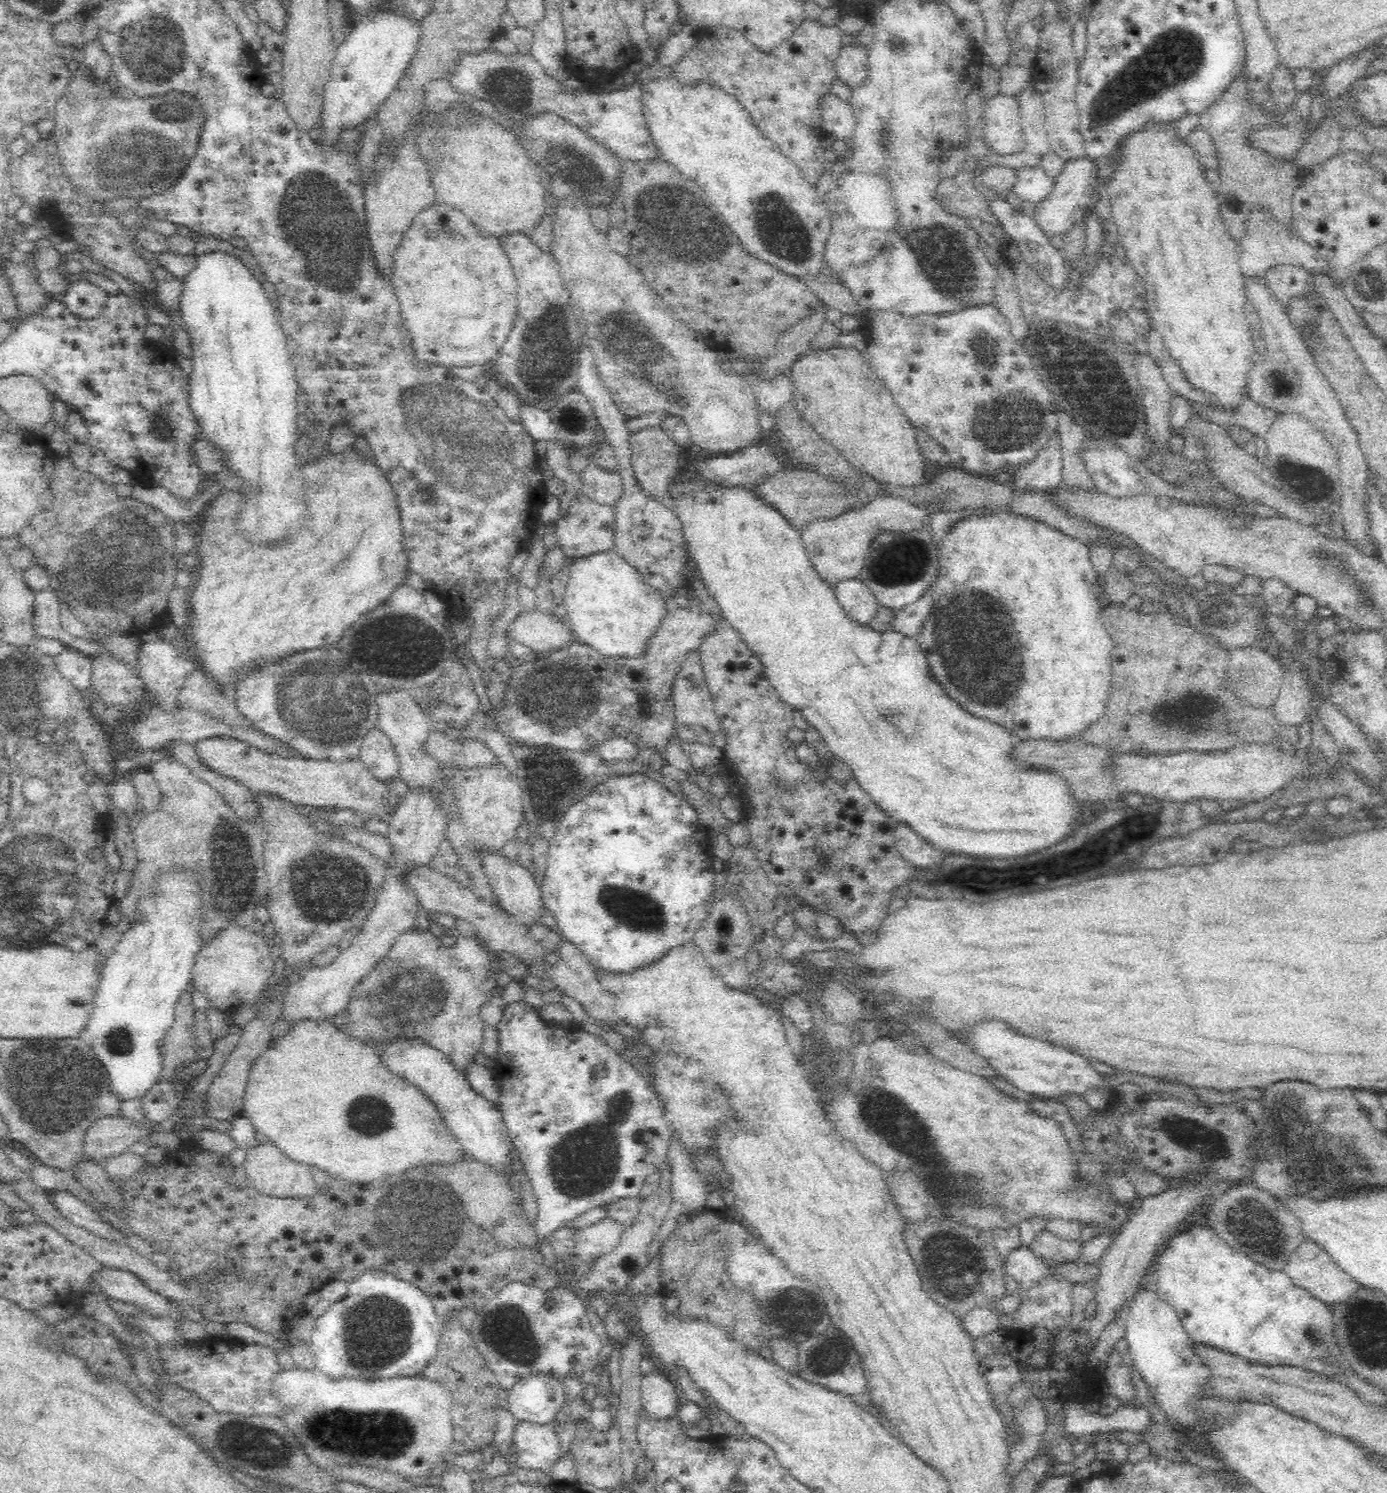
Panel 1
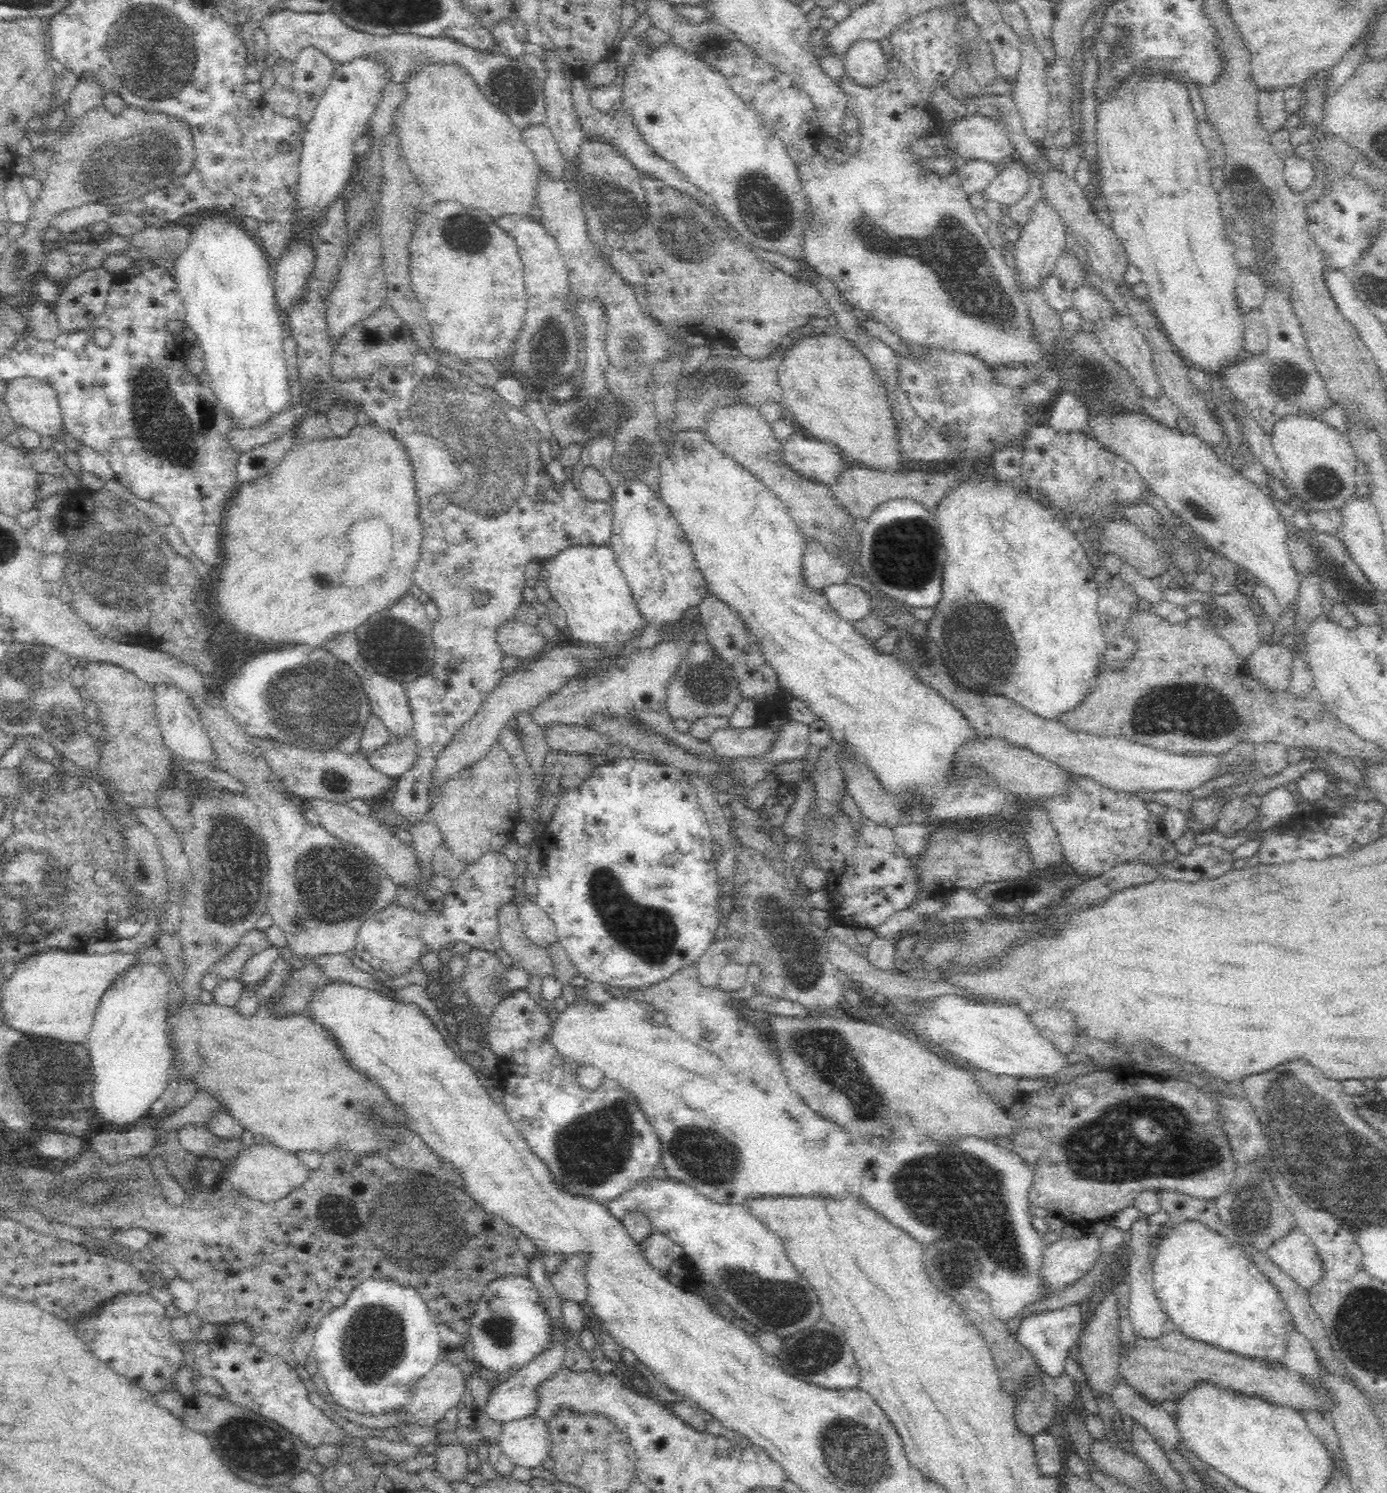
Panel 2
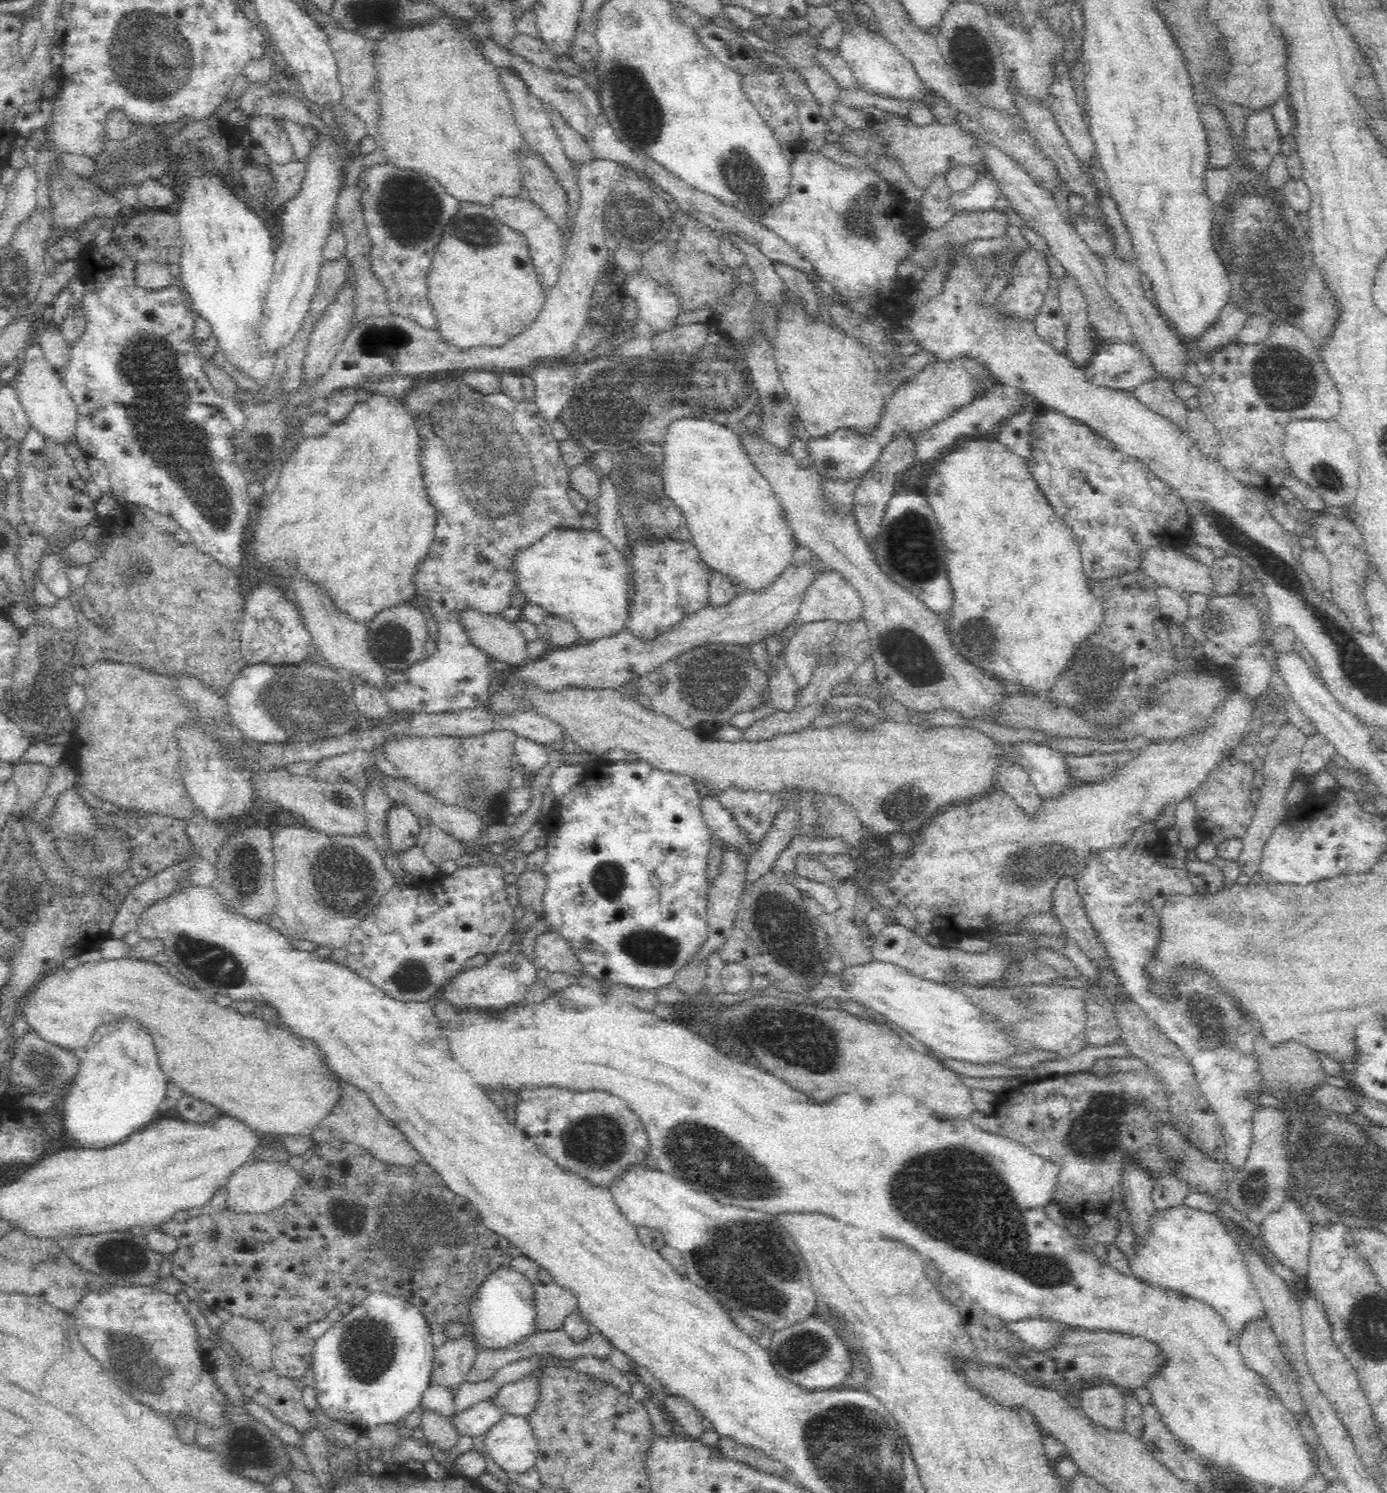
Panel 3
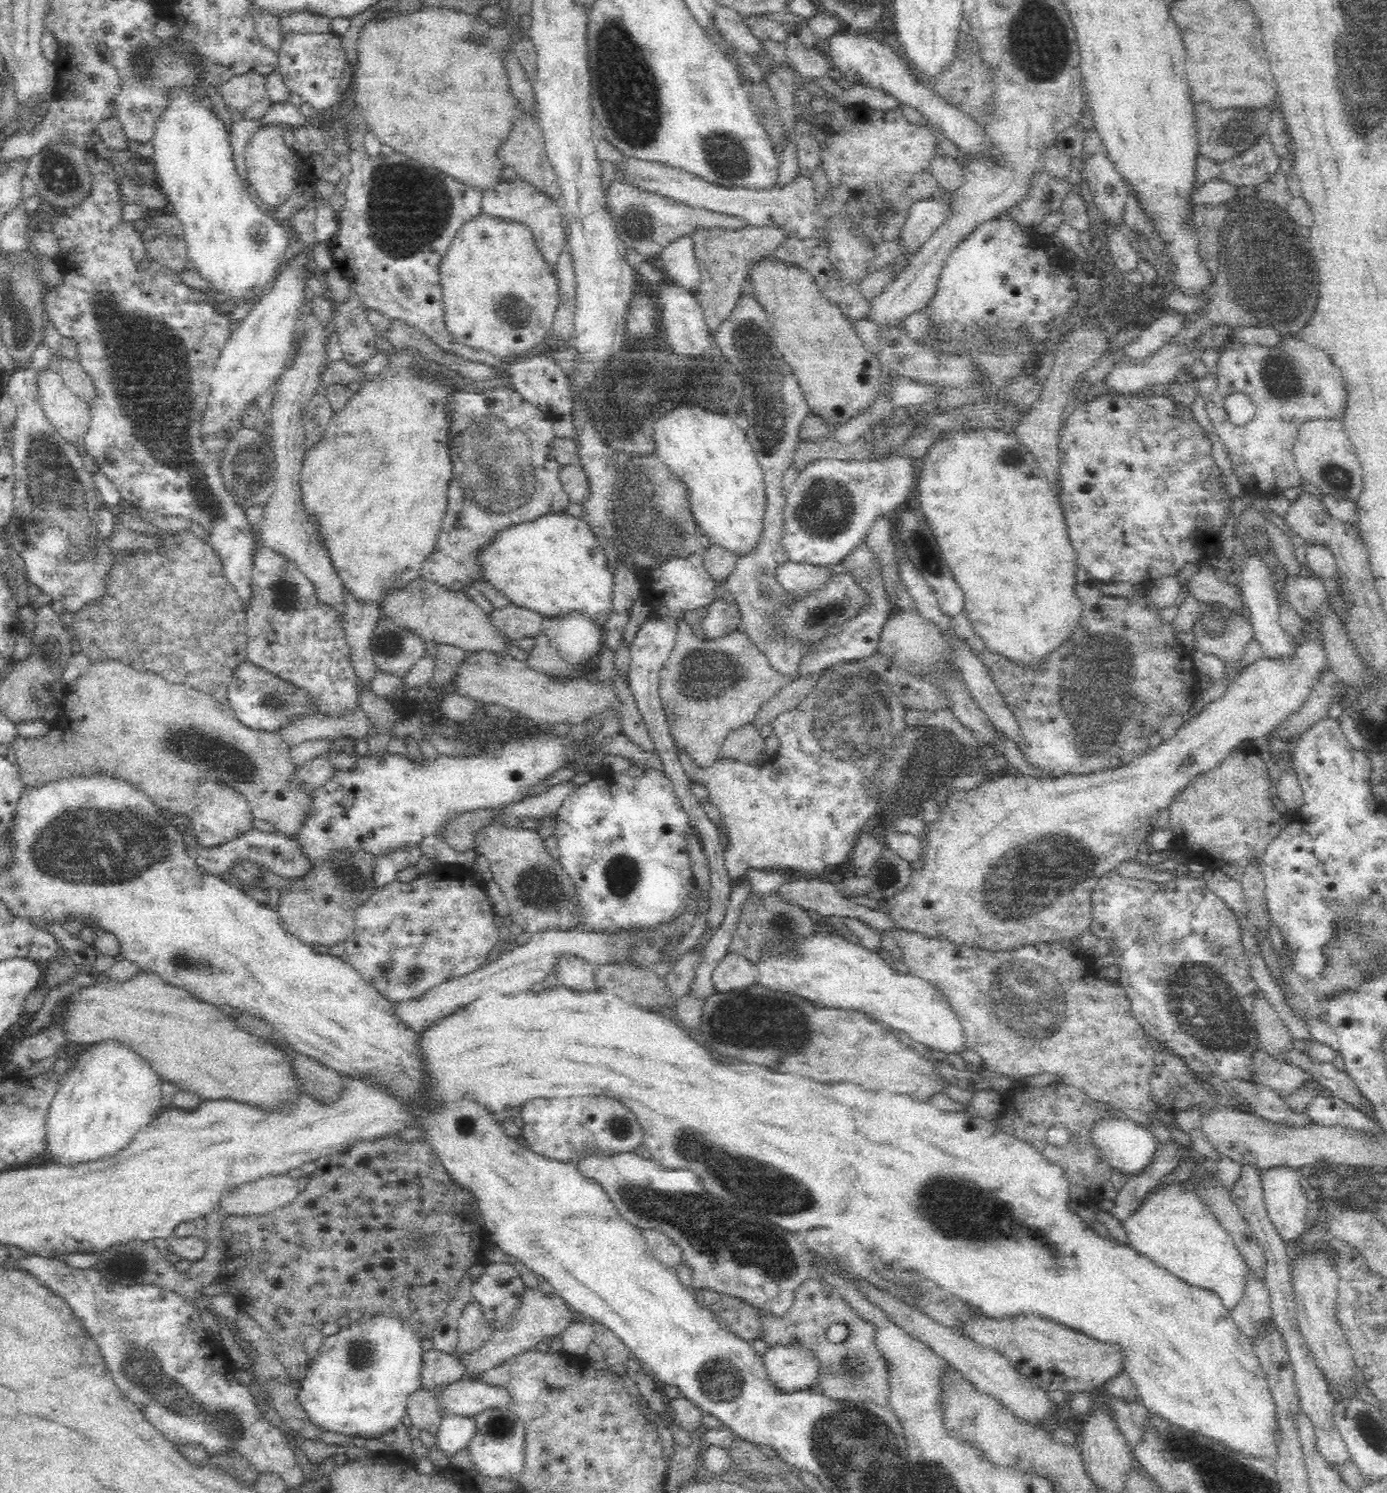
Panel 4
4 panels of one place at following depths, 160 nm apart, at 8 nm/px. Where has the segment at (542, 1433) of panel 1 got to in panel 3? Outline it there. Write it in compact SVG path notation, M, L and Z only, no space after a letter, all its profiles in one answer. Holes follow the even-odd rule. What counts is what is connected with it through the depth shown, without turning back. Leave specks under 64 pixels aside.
M509 1413L499 1424L492 1426L484 1437L484 1450L487 1450L496 1464L512 1476L535 1466L539 1450L538 1437L528 1417Z

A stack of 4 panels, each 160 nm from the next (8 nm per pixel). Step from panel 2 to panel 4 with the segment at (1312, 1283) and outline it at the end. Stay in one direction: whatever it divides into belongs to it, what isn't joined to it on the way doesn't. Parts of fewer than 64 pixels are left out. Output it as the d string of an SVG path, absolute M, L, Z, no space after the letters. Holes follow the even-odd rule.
M1270 1168L1262 1170L1261 1184L1263 1188L1263 1198L1267 1217L1270 1219L1276 1234L1283 1244L1292 1244L1296 1242L1302 1232L1306 1230L1306 1209L1307 1198L1305 1191L1300 1186L1301 1172L1294 1168Z

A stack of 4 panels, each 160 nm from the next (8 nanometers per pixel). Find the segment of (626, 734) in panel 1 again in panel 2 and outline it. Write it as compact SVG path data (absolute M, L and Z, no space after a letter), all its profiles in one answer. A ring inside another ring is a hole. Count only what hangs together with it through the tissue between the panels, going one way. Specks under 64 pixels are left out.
M698 604L688 605L676 620L654 623L655 630L663 633L652 646L638 647L638 650L616 658L598 658L594 666L584 666L584 670L569 678L562 688L548 693L534 708L526 711L532 718L532 724L543 730L544 734L554 727L592 728L597 723L611 721L632 725L637 730L647 732L647 736L660 736L663 744L681 750L686 756L711 760L717 764L717 773L708 776L713 791L748 795L749 791L742 787L735 788L727 773L726 761L716 753L712 744L708 740L701 741L690 732L680 732L674 726L674 718L667 709L668 684L673 680L677 667L689 656L689 651L700 639L698 626L701 626L701 618L698 608Z

